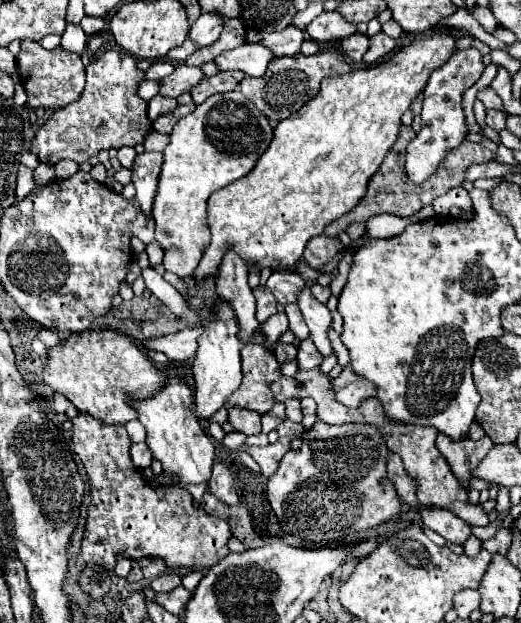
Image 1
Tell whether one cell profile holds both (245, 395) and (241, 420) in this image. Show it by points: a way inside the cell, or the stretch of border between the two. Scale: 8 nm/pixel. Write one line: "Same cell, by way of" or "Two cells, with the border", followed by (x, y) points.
Two cells, with the border (228, 410), (231, 407), (240, 407), (257, 411), (257, 413), (261, 414)

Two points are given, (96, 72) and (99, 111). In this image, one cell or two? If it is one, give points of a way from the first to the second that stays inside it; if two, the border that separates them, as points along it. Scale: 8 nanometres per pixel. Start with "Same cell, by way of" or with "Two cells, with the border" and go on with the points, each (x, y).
Same cell, by way of (109, 91)

